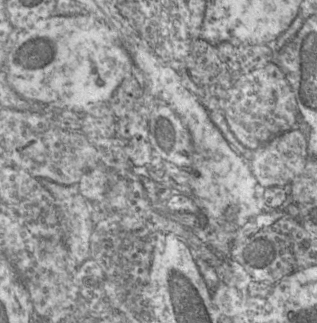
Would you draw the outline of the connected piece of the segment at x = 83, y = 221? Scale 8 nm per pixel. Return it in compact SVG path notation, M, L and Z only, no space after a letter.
M46 178L39 179L57 201L64 215L63 241L77 266L90 259L93 232L91 205L77 185L60 185Z

